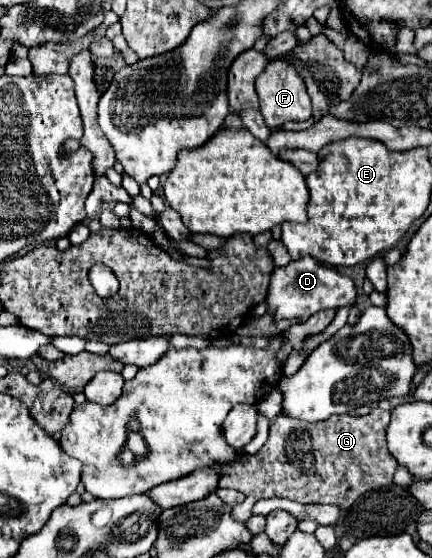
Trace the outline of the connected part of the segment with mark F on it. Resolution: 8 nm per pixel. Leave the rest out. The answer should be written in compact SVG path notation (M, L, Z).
M287 59L271 61L255 79L255 87L259 95L259 111L269 129L277 129L287 121L307 121L311 117L311 97L307 95L303 79Z

